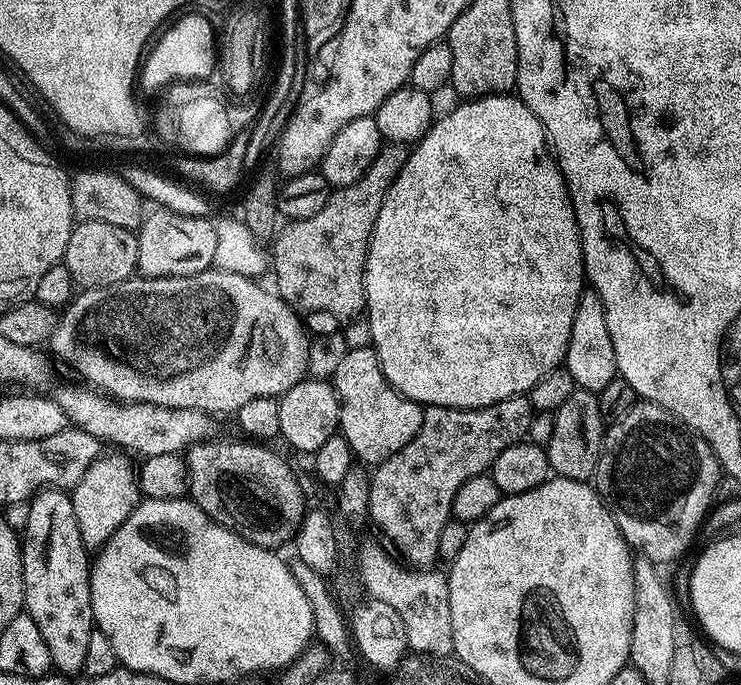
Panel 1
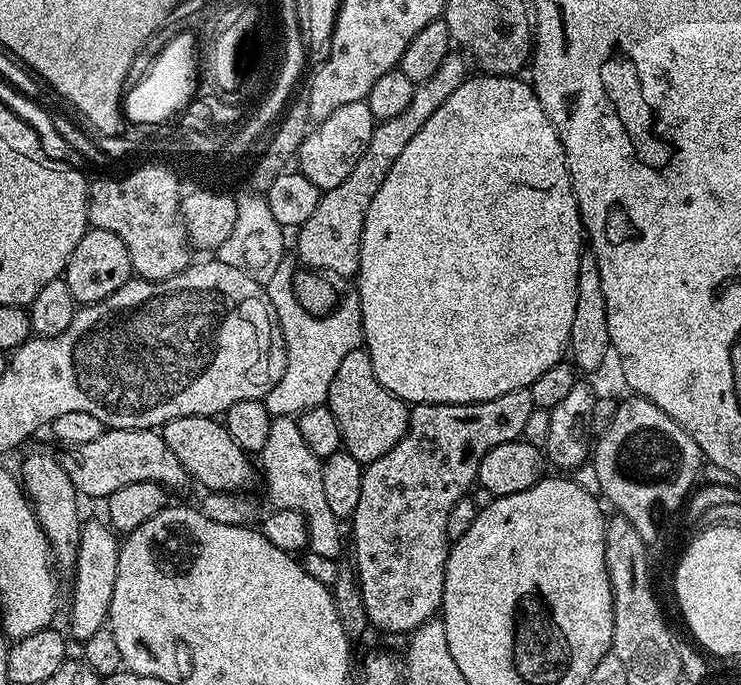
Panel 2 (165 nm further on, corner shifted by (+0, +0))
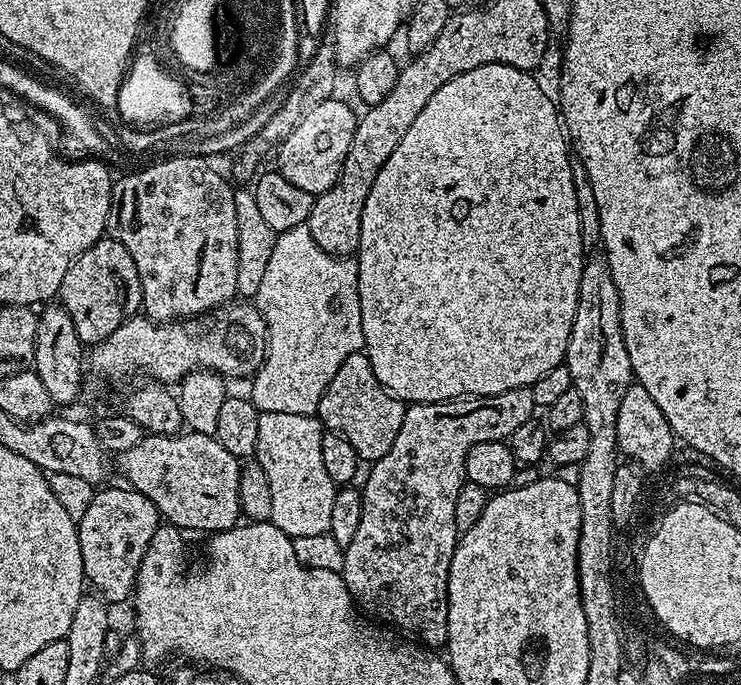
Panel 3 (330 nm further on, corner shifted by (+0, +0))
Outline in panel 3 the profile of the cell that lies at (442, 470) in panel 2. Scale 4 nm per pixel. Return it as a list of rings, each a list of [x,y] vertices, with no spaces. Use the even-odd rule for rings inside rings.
[[[515,388],[514,390],[506,390],[502,394],[494,394],[493,396],[470,396],[458,400],[444,400],[441,404],[408,404],[405,407],[404,417],[402,418],[402,430],[398,430],[398,438],[394,438],[394,446],[390,446],[390,450],[386,450],[386,454],[382,454],[382,458],[375,460],[371,467],[369,467],[372,469],[369,470],[364,484],[362,483],[360,494],[362,498],[362,522],[358,522],[358,530],[354,534],[354,539],[344,545],[344,570],[342,575],[346,586],[350,590],[353,601],[363,611],[365,608],[370,615],[377,616],[377,618],[372,617],[377,621],[385,620],[386,623],[393,624],[393,626],[388,626],[395,629],[397,633],[419,642],[429,650],[440,650],[447,645],[448,571],[450,570],[450,562],[454,558],[454,550],[456,549],[458,539],[458,533],[454,526],[454,502],[458,499],[458,490],[462,490],[462,486],[466,482],[464,474],[466,454],[470,450],[470,446],[478,446],[478,442],[507,441],[508,436],[514,434],[514,430],[518,430],[518,426],[522,426],[522,422],[533,419],[536,411],[537,406],[532,397],[531,388]]]

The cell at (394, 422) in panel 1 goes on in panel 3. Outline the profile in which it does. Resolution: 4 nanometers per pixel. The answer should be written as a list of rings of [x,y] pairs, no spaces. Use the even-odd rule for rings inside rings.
[[[359,351],[350,354],[350,358],[338,366],[338,374],[330,378],[330,386],[326,386],[322,394],[318,417],[327,431],[337,432],[354,446],[361,461],[374,462],[394,446],[394,438],[398,438],[398,430],[402,430],[405,407],[405,401],[387,392],[378,382],[374,366],[370,366],[367,355]]]

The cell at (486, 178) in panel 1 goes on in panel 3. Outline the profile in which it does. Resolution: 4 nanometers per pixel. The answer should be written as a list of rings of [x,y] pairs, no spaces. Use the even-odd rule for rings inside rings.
[[[483,64],[474,70],[466,70],[466,74],[458,74],[430,102],[426,102],[422,114],[414,118],[410,130],[406,130],[402,142],[394,149],[394,154],[386,158],[382,170],[378,170],[378,178],[374,178],[374,186],[370,186],[370,195],[366,198],[366,206],[362,206],[362,234],[358,249],[358,294],[360,295],[360,309],[362,310],[362,334],[364,335],[363,351],[366,353],[370,366],[374,366],[374,374],[378,382],[387,392],[397,396],[408,404],[441,404],[444,400],[458,400],[470,396],[493,396],[502,394],[506,390],[515,388],[531,388],[542,374],[554,370],[554,366],[564,363],[564,355],[570,342],[570,330],[574,326],[574,314],[578,310],[578,290],[582,282],[582,270],[586,259],[586,251],[582,246],[582,233],[579,230],[578,201],[575,198],[574,181],[570,172],[570,144],[566,139],[562,117],[558,111],[558,104],[540,89],[540,84],[535,80],[532,72],[523,72],[509,64]]]

